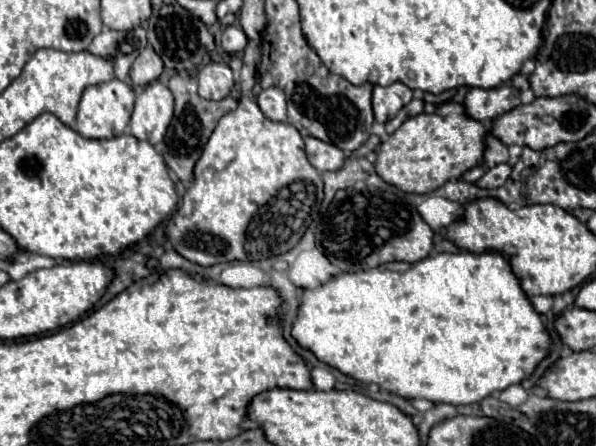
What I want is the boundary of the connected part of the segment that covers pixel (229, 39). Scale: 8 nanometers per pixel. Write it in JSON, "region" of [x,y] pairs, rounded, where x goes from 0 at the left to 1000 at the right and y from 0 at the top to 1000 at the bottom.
{"region":[[[389,54],[389,58],[379,58],[376,72],[372,72],[372,108],[386,121],[403,121],[409,108],[413,108],[413,76],[403,58]]]}

